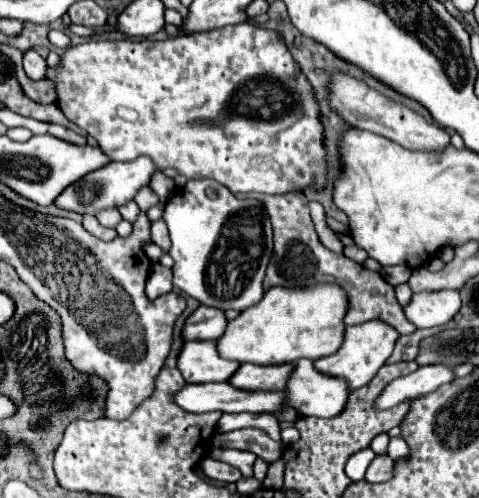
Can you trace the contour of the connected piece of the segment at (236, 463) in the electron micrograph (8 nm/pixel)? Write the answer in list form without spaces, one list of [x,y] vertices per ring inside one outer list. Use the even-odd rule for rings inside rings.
[[[214,449],[214,459],[238,468],[244,478],[253,477],[253,464],[257,456],[250,451],[236,449]]]

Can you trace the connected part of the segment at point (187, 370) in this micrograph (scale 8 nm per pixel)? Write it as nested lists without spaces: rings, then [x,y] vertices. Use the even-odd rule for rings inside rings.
[[[185,342],[177,360],[177,368],[189,384],[227,382],[241,364],[225,360],[217,352],[217,342]]]

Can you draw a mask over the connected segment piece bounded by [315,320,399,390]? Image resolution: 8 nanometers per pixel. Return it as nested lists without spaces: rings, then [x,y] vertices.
[[[381,320],[347,326],[343,346],[335,354],[315,360],[315,368],[319,368],[319,372],[323,374],[345,378],[351,390],[357,390],[359,386],[365,386],[379,372],[379,368],[389,360],[397,338],[399,338],[399,332],[395,332],[395,328],[391,328],[389,324],[383,324]]]

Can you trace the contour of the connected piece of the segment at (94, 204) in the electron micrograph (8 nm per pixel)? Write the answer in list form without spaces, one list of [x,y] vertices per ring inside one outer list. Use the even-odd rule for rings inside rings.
[[[139,156],[133,162],[109,162],[107,166],[91,172],[89,176],[83,176],[83,180],[77,180],[69,188],[65,188],[55,204],[59,208],[75,210],[79,214],[97,214],[103,208],[117,208],[133,200],[143,186],[149,186],[155,172],[159,172],[159,168],[155,168],[153,160],[147,156]]]

